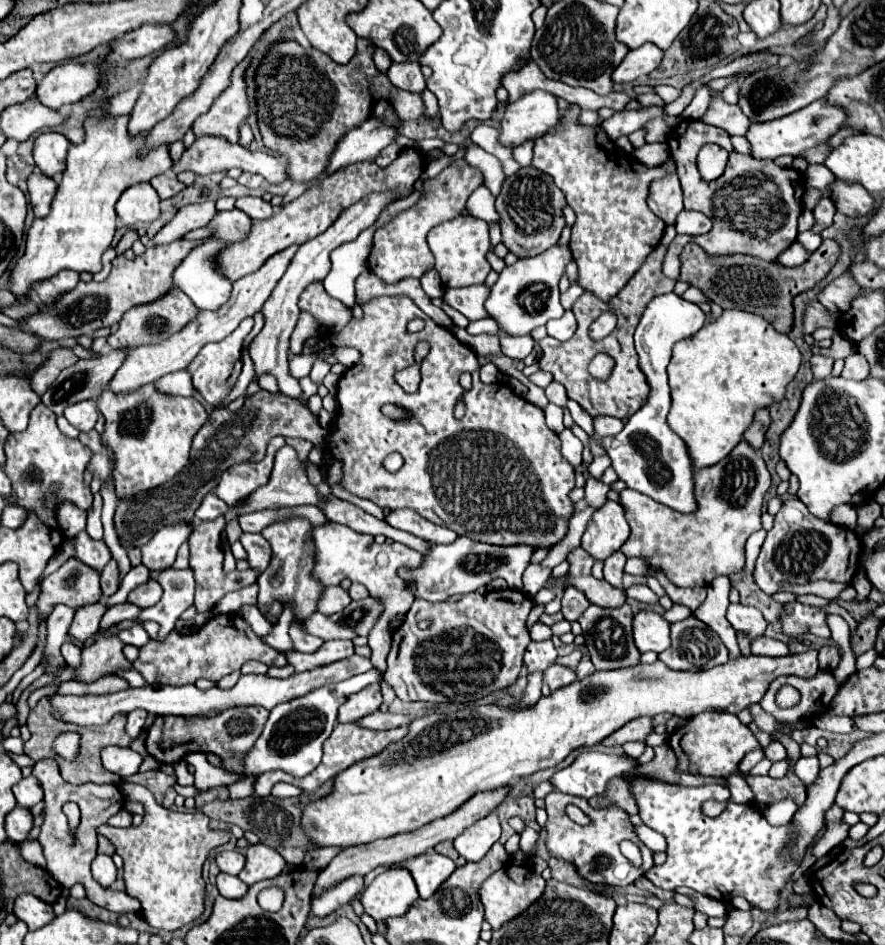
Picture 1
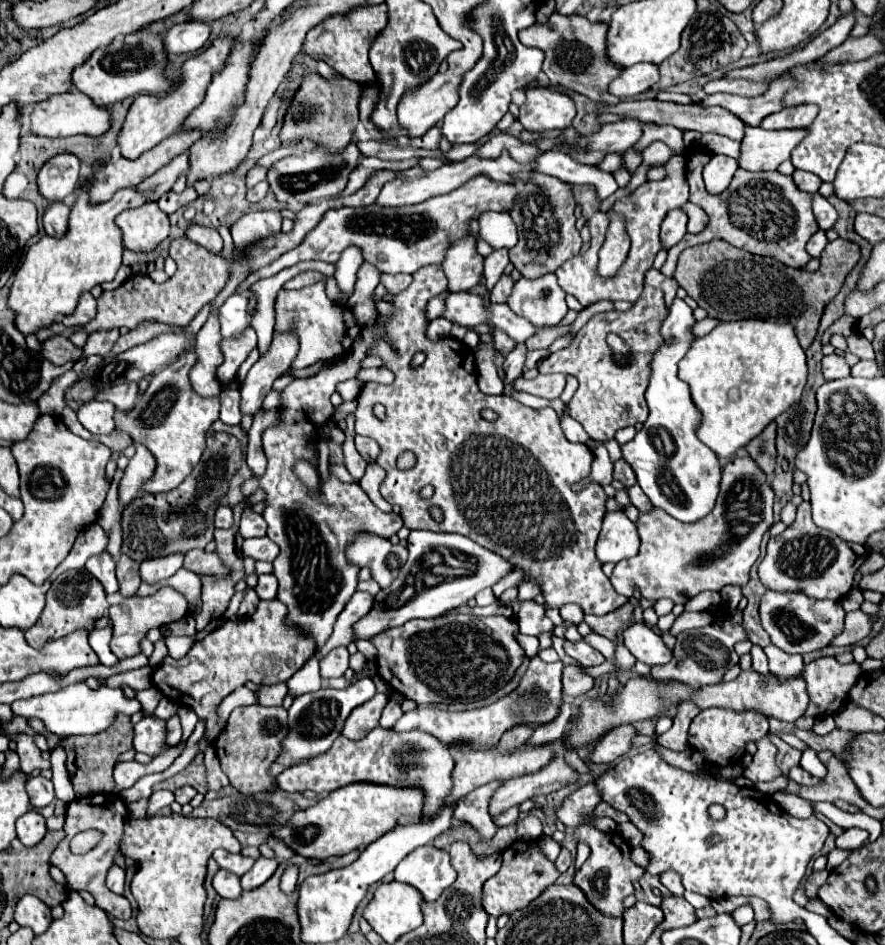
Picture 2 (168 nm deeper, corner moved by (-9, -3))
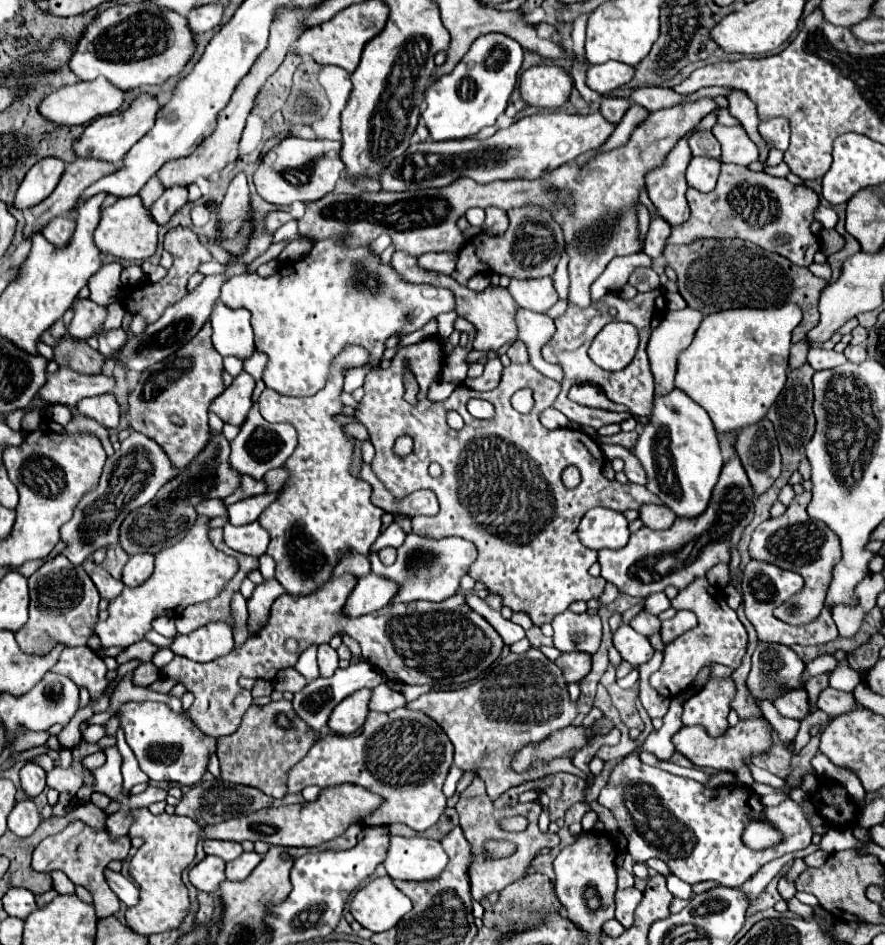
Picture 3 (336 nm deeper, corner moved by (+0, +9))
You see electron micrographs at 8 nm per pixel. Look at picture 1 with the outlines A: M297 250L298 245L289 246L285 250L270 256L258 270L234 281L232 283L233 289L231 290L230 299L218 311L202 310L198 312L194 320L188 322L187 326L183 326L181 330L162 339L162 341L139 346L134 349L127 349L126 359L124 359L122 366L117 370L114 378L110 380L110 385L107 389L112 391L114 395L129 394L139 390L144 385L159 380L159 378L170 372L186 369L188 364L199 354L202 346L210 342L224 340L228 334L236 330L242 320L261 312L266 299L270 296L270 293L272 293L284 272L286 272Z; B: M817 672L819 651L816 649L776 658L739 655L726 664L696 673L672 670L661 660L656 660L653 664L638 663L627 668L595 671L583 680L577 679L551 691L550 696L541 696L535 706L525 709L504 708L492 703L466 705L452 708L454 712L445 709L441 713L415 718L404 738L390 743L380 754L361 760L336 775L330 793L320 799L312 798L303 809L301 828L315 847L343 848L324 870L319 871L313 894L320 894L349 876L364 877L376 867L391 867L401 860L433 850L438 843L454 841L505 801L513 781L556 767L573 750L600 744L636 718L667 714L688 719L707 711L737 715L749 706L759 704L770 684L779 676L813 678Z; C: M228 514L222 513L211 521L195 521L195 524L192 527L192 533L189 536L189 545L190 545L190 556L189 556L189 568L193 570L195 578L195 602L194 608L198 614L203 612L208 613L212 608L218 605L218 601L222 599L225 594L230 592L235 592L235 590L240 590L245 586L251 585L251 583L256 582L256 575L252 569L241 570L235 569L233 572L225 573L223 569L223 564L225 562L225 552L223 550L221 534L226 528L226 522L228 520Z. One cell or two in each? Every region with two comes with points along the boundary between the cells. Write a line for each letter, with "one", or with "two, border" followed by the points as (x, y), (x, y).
A: one
B: two, border (509, 785), (476, 792), (452, 812), (416, 829), (343, 848)
C: one

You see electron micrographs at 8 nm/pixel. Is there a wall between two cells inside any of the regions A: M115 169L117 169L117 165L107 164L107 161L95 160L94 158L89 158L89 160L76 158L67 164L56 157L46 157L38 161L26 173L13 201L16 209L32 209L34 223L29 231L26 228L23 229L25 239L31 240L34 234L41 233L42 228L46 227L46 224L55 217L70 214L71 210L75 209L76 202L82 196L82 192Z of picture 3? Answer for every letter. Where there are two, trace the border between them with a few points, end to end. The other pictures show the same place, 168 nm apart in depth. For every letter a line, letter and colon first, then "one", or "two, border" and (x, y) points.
A: two, border (65, 164), (61, 177), (55, 187), (40, 202), (30, 207)

